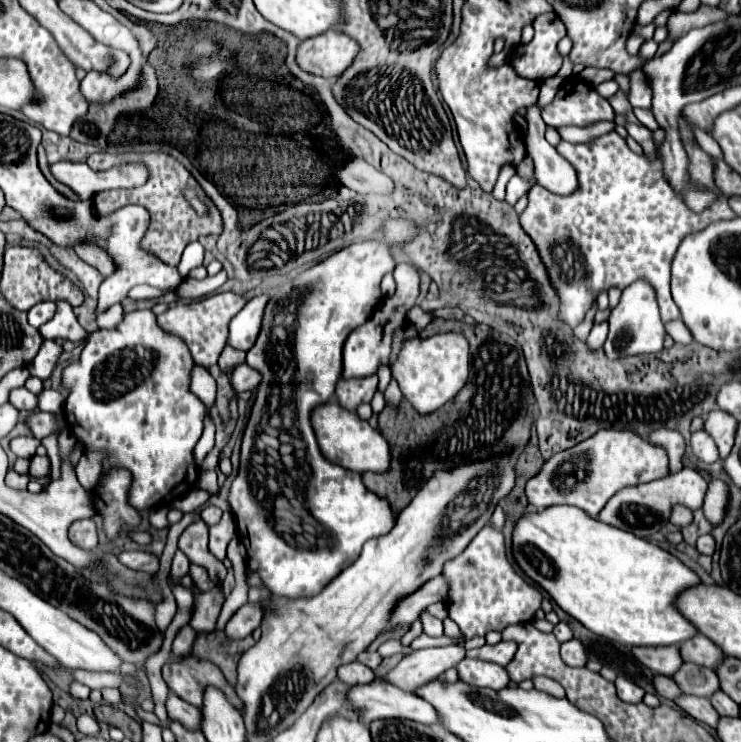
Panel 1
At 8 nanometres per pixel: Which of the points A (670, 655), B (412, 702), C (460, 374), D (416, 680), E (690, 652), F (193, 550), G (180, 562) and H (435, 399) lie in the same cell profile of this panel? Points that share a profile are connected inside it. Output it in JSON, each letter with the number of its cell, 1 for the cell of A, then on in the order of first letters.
{"A":1,"B":2,"C":3,"D":4,"E":5,"F":6,"G":7,"H":3}

